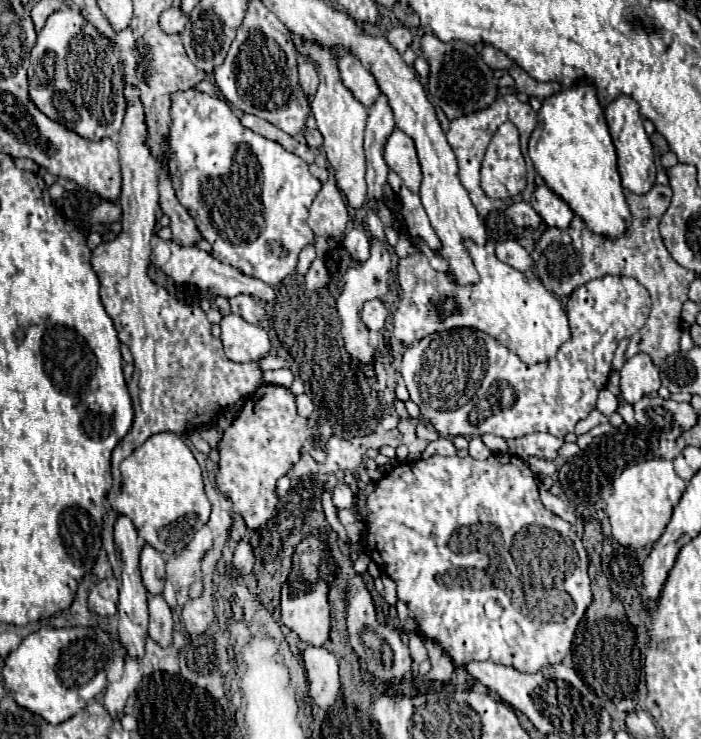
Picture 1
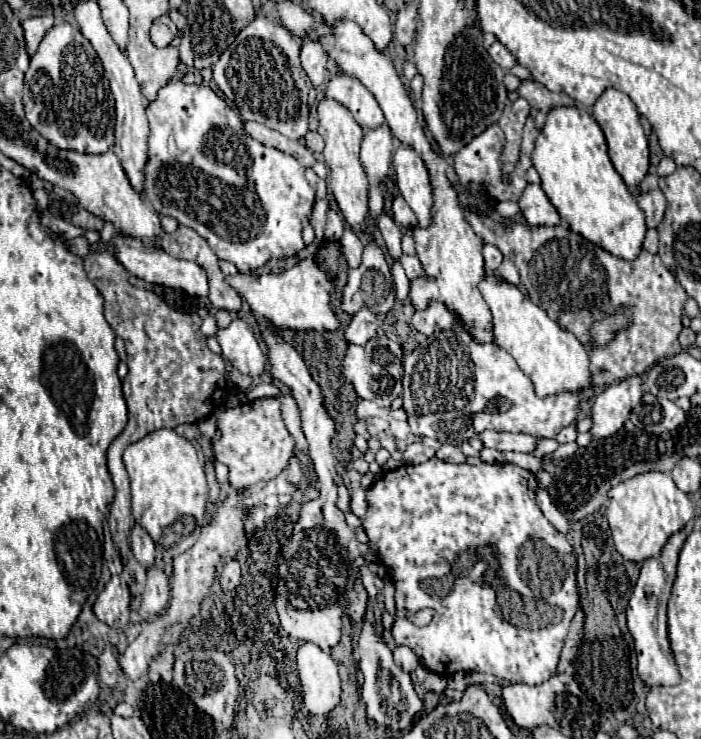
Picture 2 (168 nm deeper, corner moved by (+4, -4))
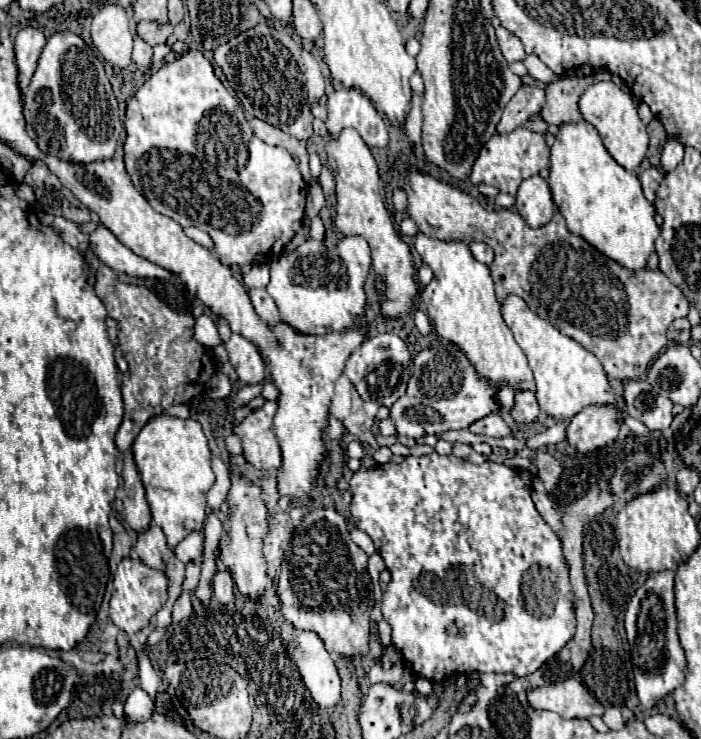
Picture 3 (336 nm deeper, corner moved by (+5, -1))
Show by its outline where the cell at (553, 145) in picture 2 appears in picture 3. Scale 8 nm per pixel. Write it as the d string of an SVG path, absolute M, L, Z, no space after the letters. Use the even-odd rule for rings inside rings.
M581 120L559 126L555 144L551 146L547 182L553 202L573 234L585 238L599 252L629 270L645 268L659 236L653 206L645 200L637 176L609 156L593 124Z

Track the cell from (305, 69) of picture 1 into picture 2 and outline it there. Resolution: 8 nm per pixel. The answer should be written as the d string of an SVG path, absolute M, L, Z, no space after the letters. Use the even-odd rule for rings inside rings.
M306 37L302 43L302 67L306 71L306 75L310 77L310 81L314 83L314 87L322 85L326 81L326 61L328 61L328 53L322 47L322 43L318 39L310 39Z

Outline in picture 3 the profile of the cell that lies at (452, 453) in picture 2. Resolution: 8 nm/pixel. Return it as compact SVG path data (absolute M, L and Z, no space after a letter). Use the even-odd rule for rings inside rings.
M455 442L453 444L453 454L457 456L457 458L463 458L463 460L471 460L471 462L483 462L485 460L485 456L481 456L481 454L477 454L469 444L461 444L461 442Z

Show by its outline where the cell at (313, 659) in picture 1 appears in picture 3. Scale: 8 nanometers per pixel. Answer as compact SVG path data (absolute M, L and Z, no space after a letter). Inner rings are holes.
M315 632L297 634L293 662L297 664L301 678L311 692L311 698L321 708L333 708L341 700L341 680L337 668Z

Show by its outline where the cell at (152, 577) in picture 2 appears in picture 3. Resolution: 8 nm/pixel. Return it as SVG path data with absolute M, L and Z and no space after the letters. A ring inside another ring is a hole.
M151 524L149 530L141 532L137 538L135 552L139 554L141 562L145 562L145 566L165 572L165 566L167 566L165 554L169 554L169 548L165 544L165 536L163 536L161 528Z

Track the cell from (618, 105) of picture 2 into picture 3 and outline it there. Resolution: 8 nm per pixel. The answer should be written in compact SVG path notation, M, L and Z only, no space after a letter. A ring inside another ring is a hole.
M597 82L597 84L589 86L583 92L583 96L579 100L579 108L581 108L583 118L587 122L591 122L599 130L603 146L615 158L615 162L619 166L623 166L625 170L635 172L641 166L641 162L643 162L643 158L647 154L649 136L647 136L647 130L645 130L643 122L637 116L637 106L633 104L631 94L623 92L613 82Z

